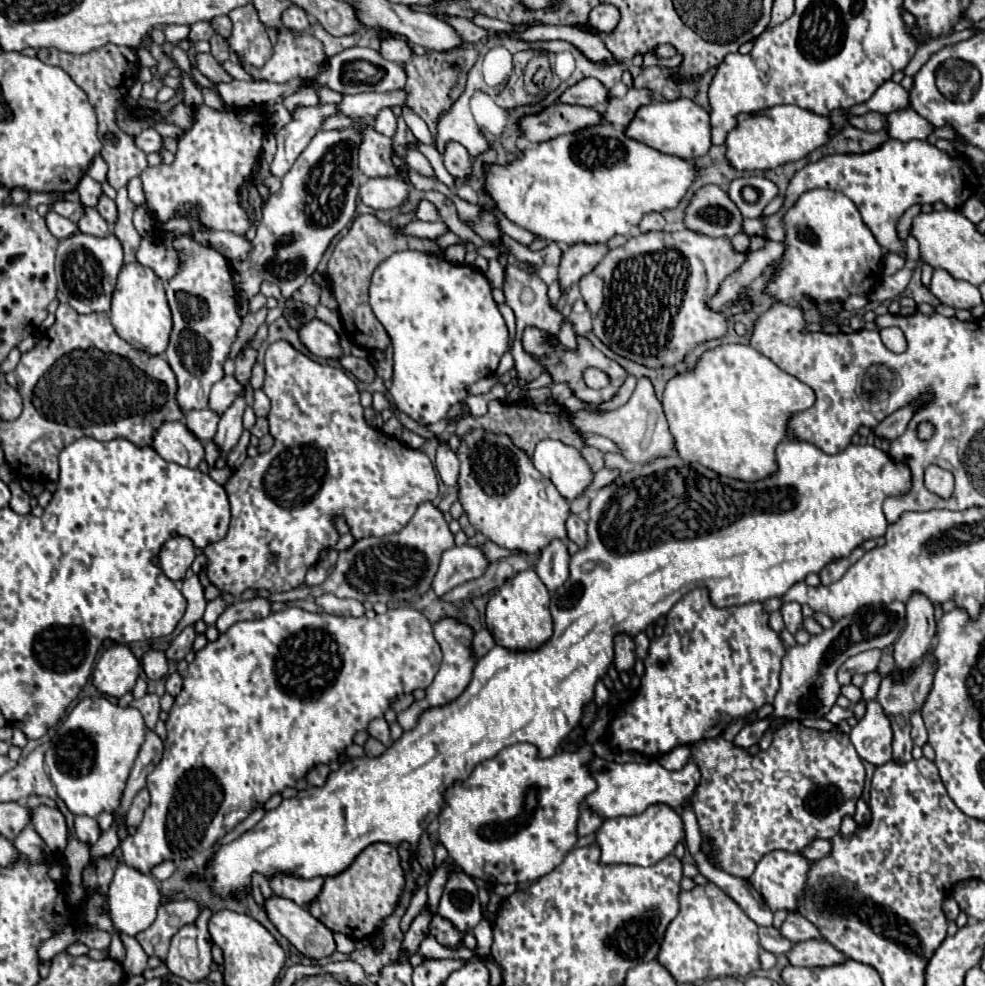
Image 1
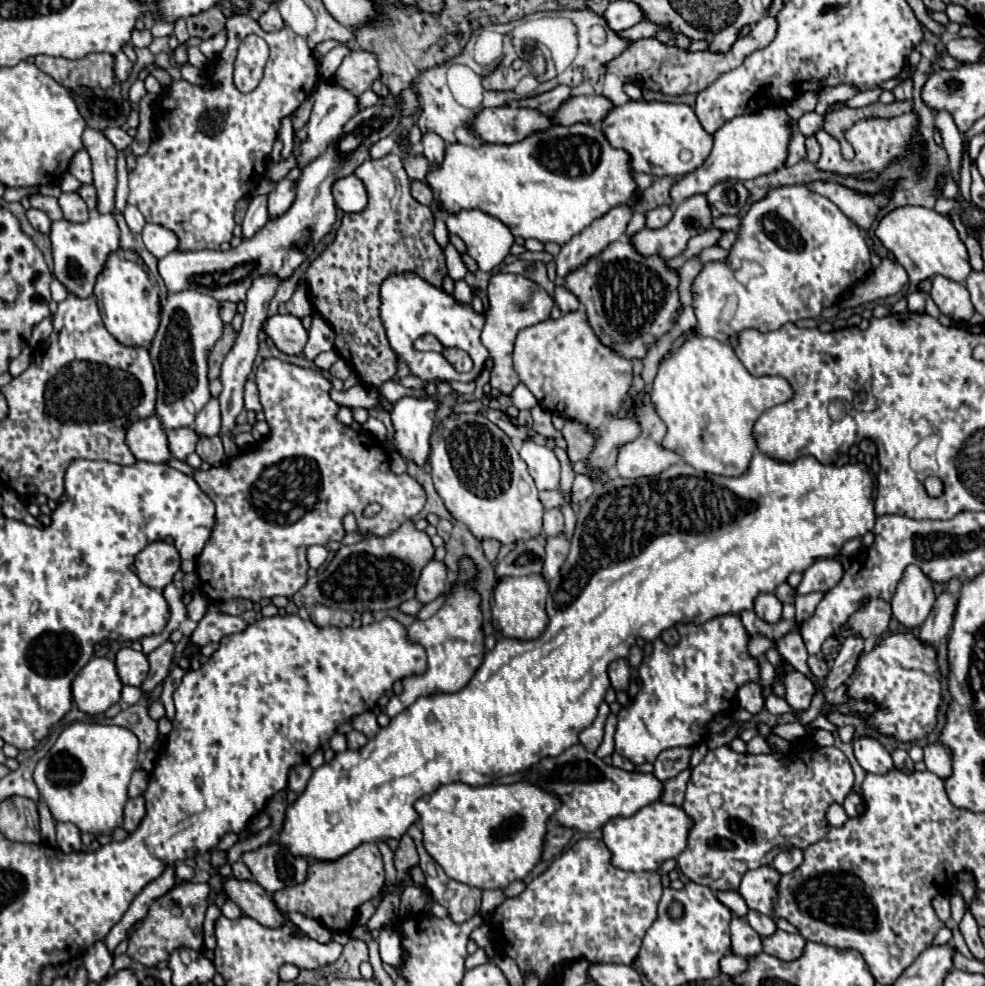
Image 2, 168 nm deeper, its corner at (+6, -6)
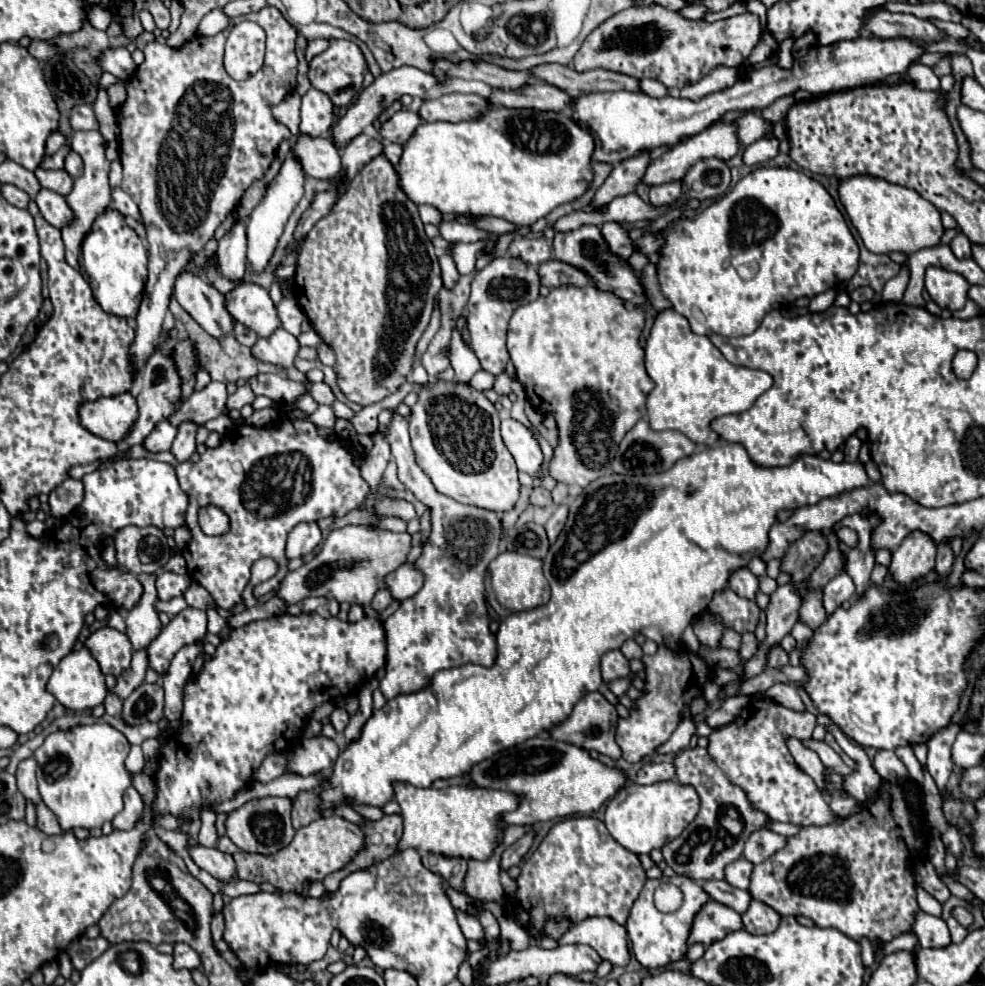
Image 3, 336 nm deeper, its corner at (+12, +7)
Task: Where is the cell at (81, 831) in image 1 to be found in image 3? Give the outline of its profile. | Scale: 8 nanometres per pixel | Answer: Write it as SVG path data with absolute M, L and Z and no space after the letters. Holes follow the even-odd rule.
M42 803L36 805L36 827L46 835L60 835L62 833L62 827L58 825L58 819Z

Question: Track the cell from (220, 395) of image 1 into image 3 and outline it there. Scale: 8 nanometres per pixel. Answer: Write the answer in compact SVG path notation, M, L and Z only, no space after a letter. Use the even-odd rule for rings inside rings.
M182 423L178 427L178 435L170 447L170 453L174 455L176 463L188 461L196 453L196 441L194 441L196 431L198 431L196 423Z

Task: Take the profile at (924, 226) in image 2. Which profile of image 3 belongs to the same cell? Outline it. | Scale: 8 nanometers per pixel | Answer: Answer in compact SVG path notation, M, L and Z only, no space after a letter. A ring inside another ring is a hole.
M856 175L840 181L838 195L866 249L872 253L914 253L918 249L934 247L940 243L940 237L944 233L940 211L912 189L872 175Z

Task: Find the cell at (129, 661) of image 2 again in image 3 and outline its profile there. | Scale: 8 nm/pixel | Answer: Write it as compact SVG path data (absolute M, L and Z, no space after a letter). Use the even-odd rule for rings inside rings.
M102 627L84 641L84 645L90 649L92 657L98 661L100 671L112 673L118 677L124 669L130 667L130 657L132 657L132 645L128 637L116 629Z

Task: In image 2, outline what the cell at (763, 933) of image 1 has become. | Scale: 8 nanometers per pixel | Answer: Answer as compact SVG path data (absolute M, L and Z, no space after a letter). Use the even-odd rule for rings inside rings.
M734 916L730 922L730 932L732 932L732 952L738 956L752 958L756 954L762 954L762 936L748 926L746 920Z

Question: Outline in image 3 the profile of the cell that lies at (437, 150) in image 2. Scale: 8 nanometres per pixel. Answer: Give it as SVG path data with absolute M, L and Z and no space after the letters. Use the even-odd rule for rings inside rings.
M396 111L388 121L384 121L378 127L378 135L382 143L406 143L410 139L410 133L420 125L420 117L414 111Z

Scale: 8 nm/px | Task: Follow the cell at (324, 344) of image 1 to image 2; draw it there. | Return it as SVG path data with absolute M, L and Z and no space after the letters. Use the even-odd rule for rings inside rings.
M276 314L264 322L266 334L274 340L278 350L284 354L304 354L304 346L308 340L308 330L302 320L292 314Z

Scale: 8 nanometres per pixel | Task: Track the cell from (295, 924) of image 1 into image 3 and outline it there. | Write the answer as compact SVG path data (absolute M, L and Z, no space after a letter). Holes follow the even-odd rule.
M190 845L188 849L188 855L192 857L192 861L208 871L212 877L216 877L218 881L224 881L224 883L230 883L230 881L236 881L234 877L234 859L232 855L228 853L222 853L218 849L208 849L204 845Z

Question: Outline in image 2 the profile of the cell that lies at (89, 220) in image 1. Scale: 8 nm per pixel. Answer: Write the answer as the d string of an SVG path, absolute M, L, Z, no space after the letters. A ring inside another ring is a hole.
M62 192L60 198L58 198L58 204L60 204L60 208L64 212L64 218L68 222L82 224L82 222L86 222L90 218L88 206L86 206L86 202L78 194L64 194Z

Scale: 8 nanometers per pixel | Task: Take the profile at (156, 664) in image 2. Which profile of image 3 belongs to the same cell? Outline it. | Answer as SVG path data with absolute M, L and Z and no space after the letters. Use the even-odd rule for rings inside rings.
M138 651L132 655L132 663L130 667L116 677L116 685L114 685L114 693L120 697L120 699L126 699L142 681L144 681L144 675L146 675L146 669L148 669L148 661L146 661L146 651Z

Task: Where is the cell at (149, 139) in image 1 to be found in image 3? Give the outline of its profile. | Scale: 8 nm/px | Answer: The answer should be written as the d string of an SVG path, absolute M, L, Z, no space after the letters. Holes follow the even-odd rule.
M74 105L72 111L70 111L70 127L72 127L72 131L98 129L92 107L90 105Z

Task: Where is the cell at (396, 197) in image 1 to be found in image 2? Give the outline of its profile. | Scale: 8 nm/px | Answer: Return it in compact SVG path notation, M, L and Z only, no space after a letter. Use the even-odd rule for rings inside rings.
M354 174L336 182L336 186L332 186L332 194L336 194L336 206L344 212L362 212L368 204L366 188Z

